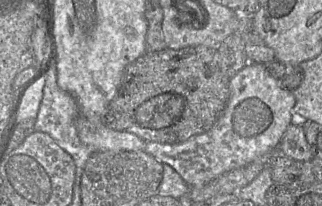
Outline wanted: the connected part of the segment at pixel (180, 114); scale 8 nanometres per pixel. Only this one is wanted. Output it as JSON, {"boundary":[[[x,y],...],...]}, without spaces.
{"boundary":[[[205,46],[145,53],[126,68],[102,122],[110,129],[133,133],[145,142],[185,142],[216,123],[230,96],[230,79],[217,62],[217,51]]]}

